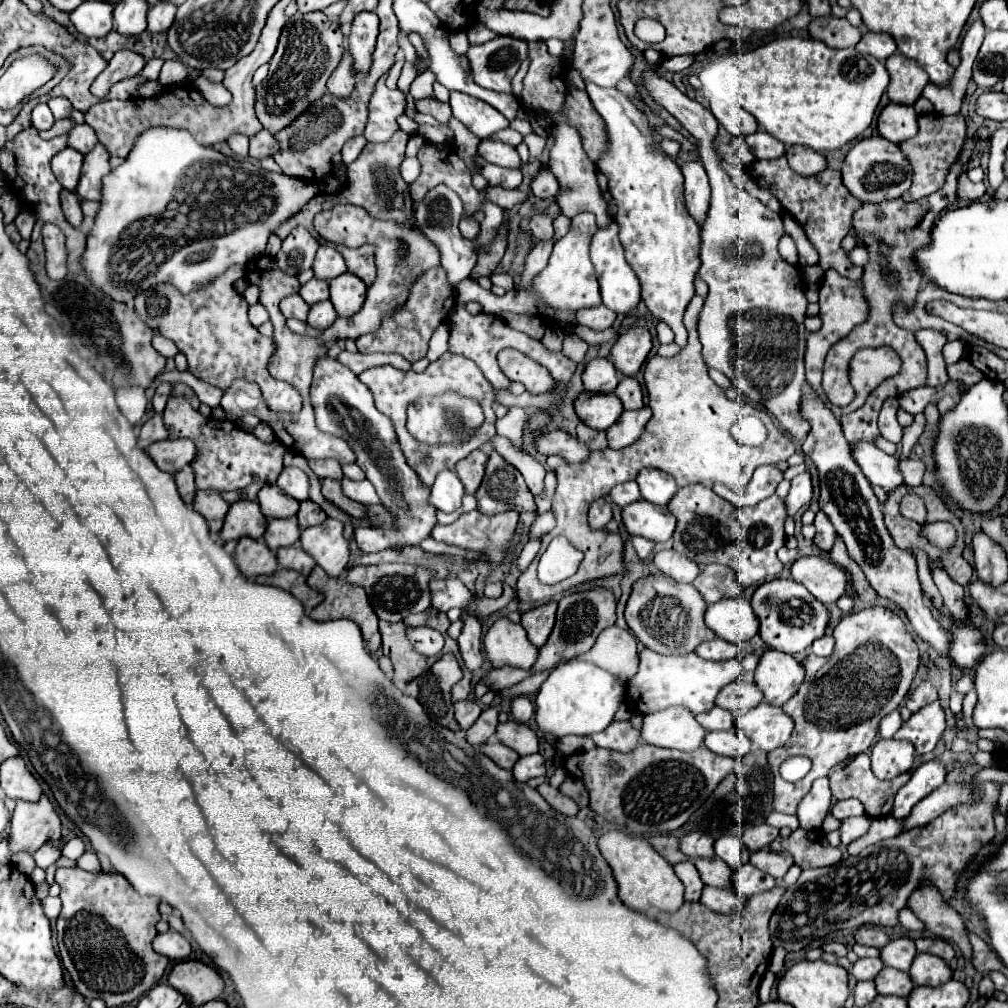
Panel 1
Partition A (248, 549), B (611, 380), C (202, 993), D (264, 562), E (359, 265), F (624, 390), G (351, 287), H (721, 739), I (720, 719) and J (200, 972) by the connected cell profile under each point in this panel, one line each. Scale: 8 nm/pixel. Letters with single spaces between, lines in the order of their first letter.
A D
B
C J
E
F
G
H
I

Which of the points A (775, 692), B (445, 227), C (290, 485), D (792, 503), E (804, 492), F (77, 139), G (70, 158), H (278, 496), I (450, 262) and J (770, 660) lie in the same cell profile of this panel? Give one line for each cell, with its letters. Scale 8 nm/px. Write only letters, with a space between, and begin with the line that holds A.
A J
B I
C
D E
F
G
H

